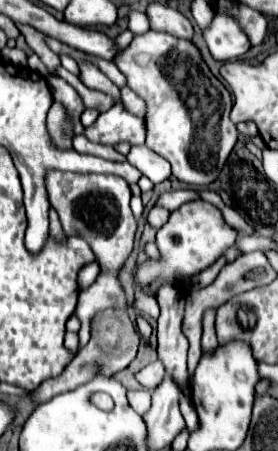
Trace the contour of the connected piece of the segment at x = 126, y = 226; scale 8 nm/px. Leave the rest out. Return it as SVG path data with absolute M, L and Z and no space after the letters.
M50 170L44 178L46 192L50 206L58 212L60 224L64 228L66 236L82 236L100 266L100 274L96 282L81 290L77 300L76 316L82 322L80 326L80 344L86 344L90 338L90 322L98 312L104 312L106 308L126 310L126 294L120 284L120 270L124 262L128 260L132 246L134 246L134 234L136 234L136 220L130 210L130 186L124 178L114 174L76 174L76 172L60 172Z

